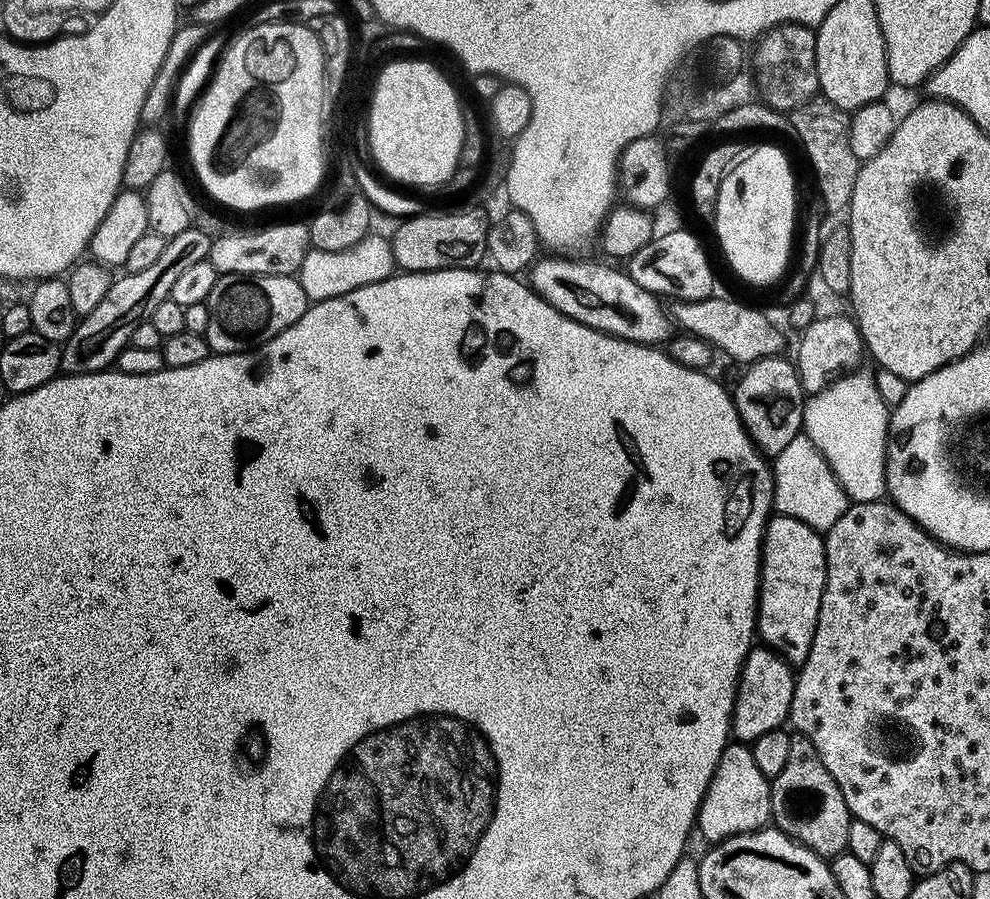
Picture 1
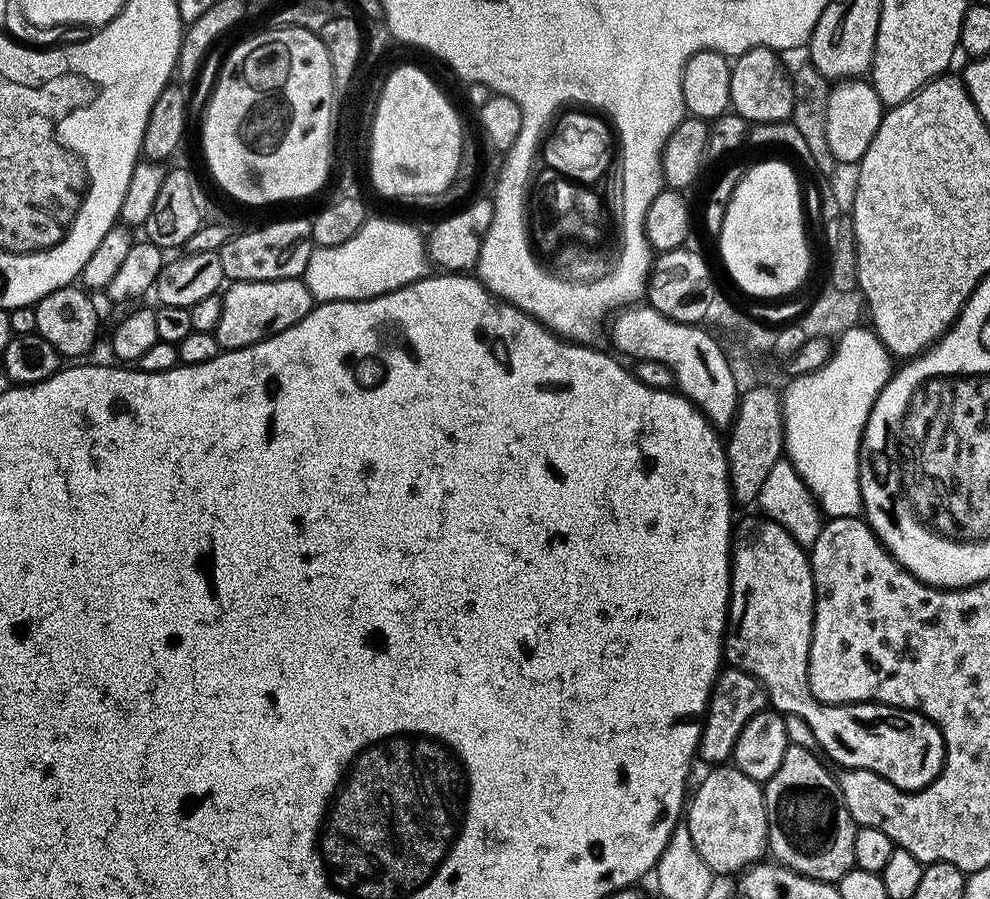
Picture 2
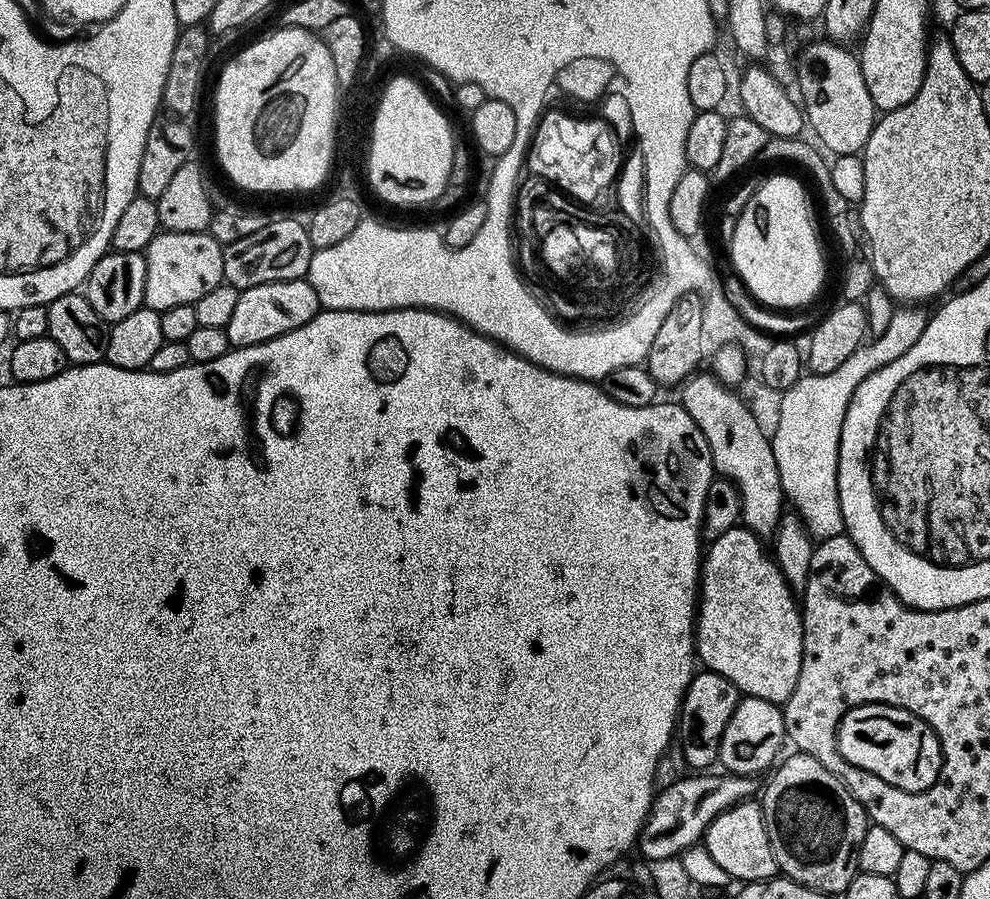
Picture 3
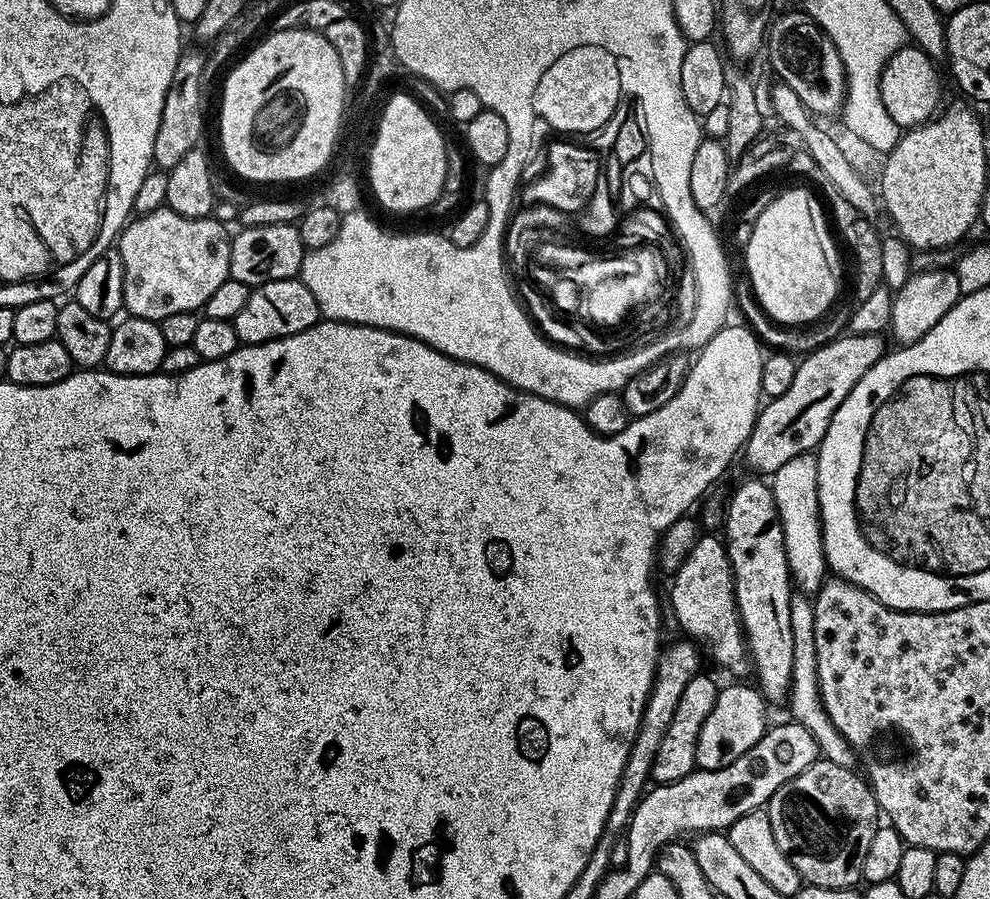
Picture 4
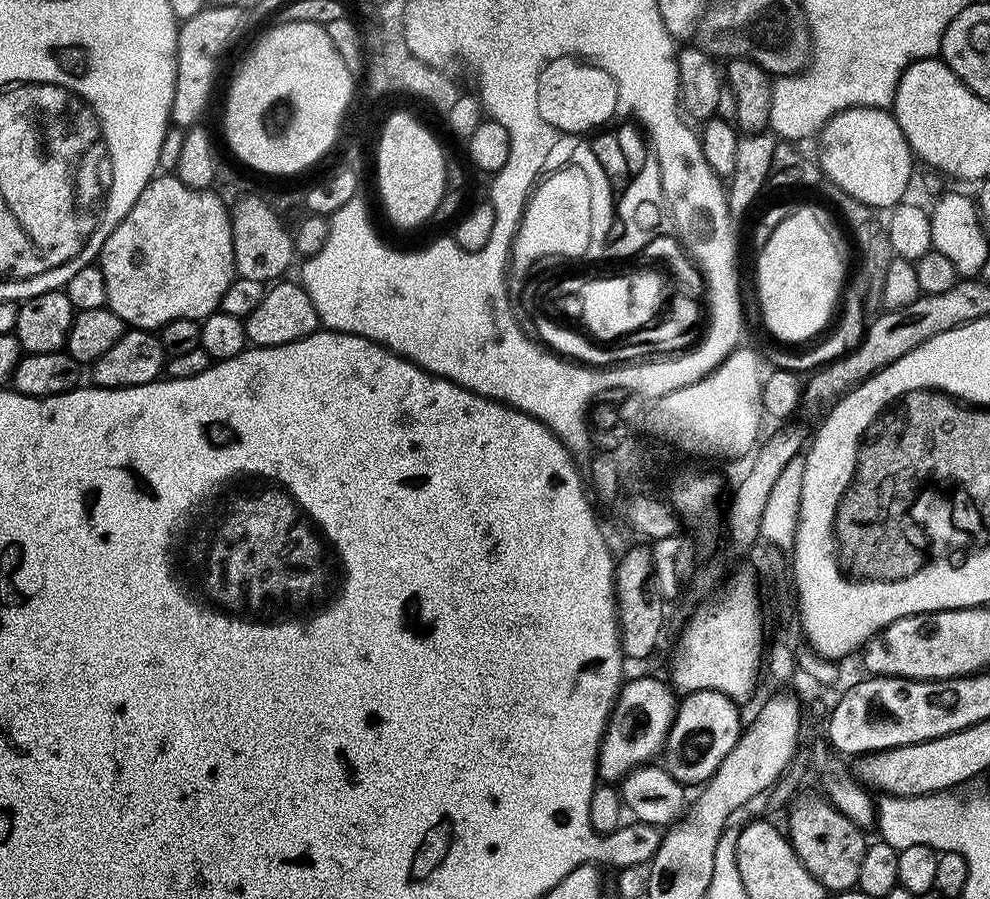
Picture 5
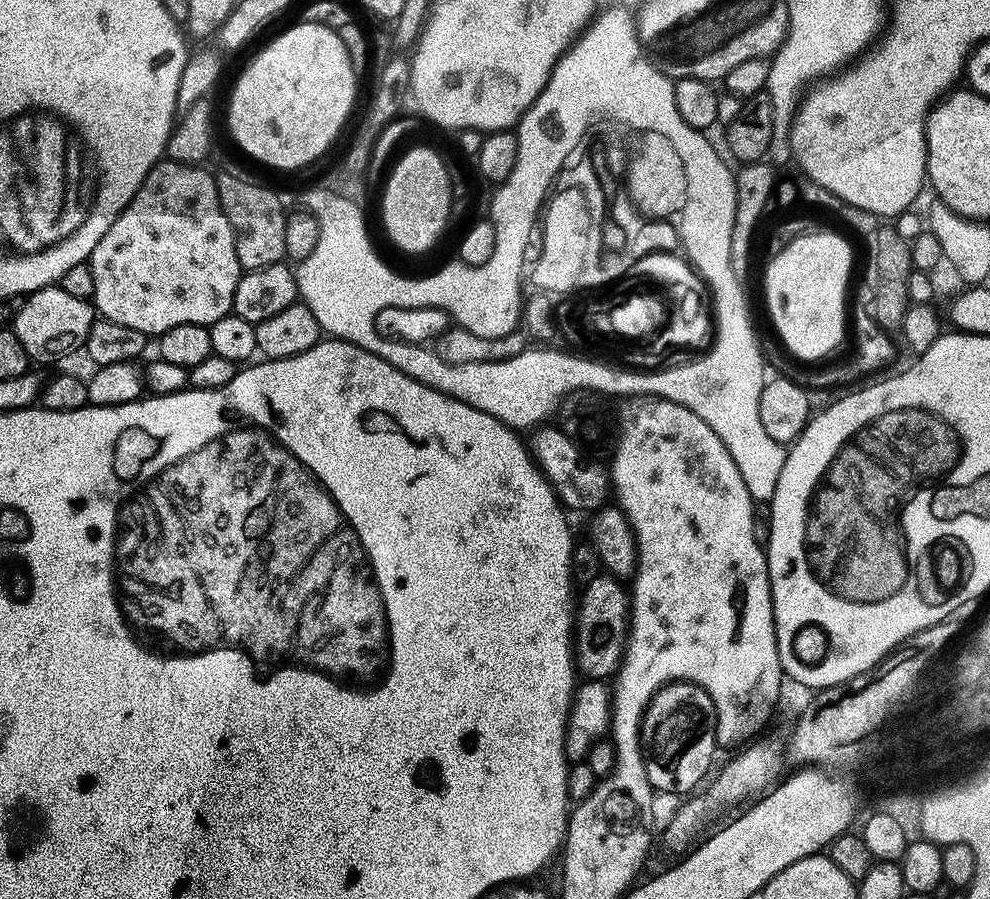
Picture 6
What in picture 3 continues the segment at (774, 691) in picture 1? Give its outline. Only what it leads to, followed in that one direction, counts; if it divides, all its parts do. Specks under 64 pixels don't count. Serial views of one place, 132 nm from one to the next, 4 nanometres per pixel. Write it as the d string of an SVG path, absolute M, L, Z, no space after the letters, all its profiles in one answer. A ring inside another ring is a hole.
M700 670L693 675L690 686L680 705L678 721L678 743L684 748L689 769L708 770L711 764L717 763L722 742L722 730L726 730L726 722L730 722L730 714L738 706L742 693L736 689L730 678L722 678L722 674L714 674Z

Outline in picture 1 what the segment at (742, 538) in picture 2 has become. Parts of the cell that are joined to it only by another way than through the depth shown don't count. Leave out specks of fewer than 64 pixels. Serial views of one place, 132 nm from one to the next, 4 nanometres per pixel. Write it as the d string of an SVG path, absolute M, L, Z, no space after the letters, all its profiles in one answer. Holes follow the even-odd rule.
M773 515L764 527L764 541L760 544L756 631L767 647L793 666L803 665L810 654L827 577L824 536L806 522L798 522L798 518Z

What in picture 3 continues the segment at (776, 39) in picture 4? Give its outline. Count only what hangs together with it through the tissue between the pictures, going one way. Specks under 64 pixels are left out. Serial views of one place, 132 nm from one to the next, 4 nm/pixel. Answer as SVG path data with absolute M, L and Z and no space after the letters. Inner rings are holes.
M816 38L811 44L804 45L794 60L807 127L816 131L815 139L825 149L828 147L836 158L863 153L878 119L878 109L870 98L870 90L866 90L866 78L862 78L857 53L847 52L844 48L847 47L843 43Z

